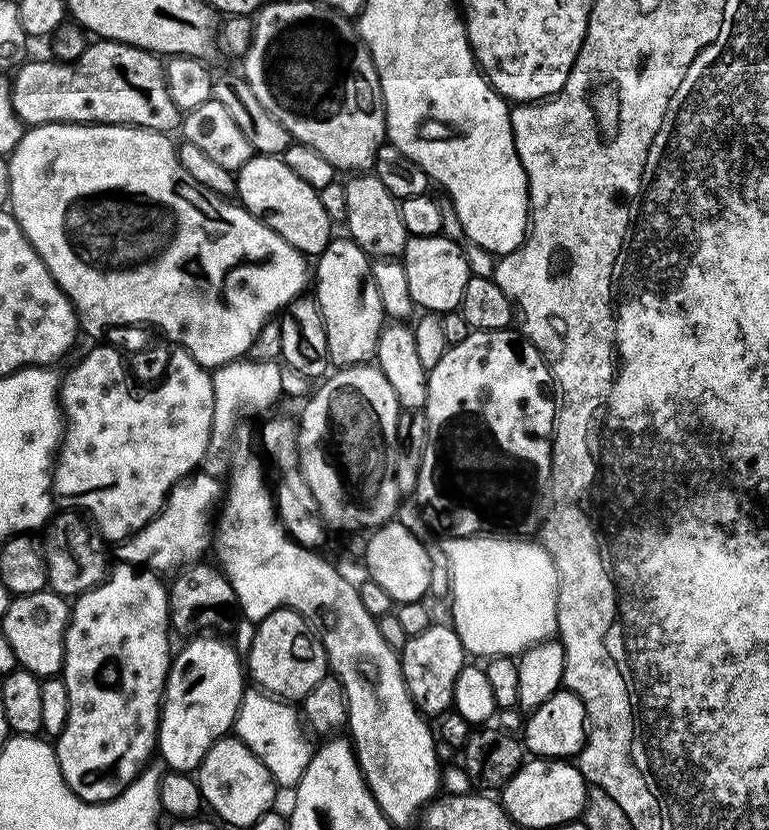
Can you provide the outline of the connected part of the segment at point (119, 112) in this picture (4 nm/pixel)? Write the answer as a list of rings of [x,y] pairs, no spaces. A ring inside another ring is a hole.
[[[97,39],[92,43],[74,61],[32,58],[15,69],[10,104],[25,125],[127,124],[165,134],[181,127],[182,112],[170,96],[165,69],[153,53],[116,40]]]

